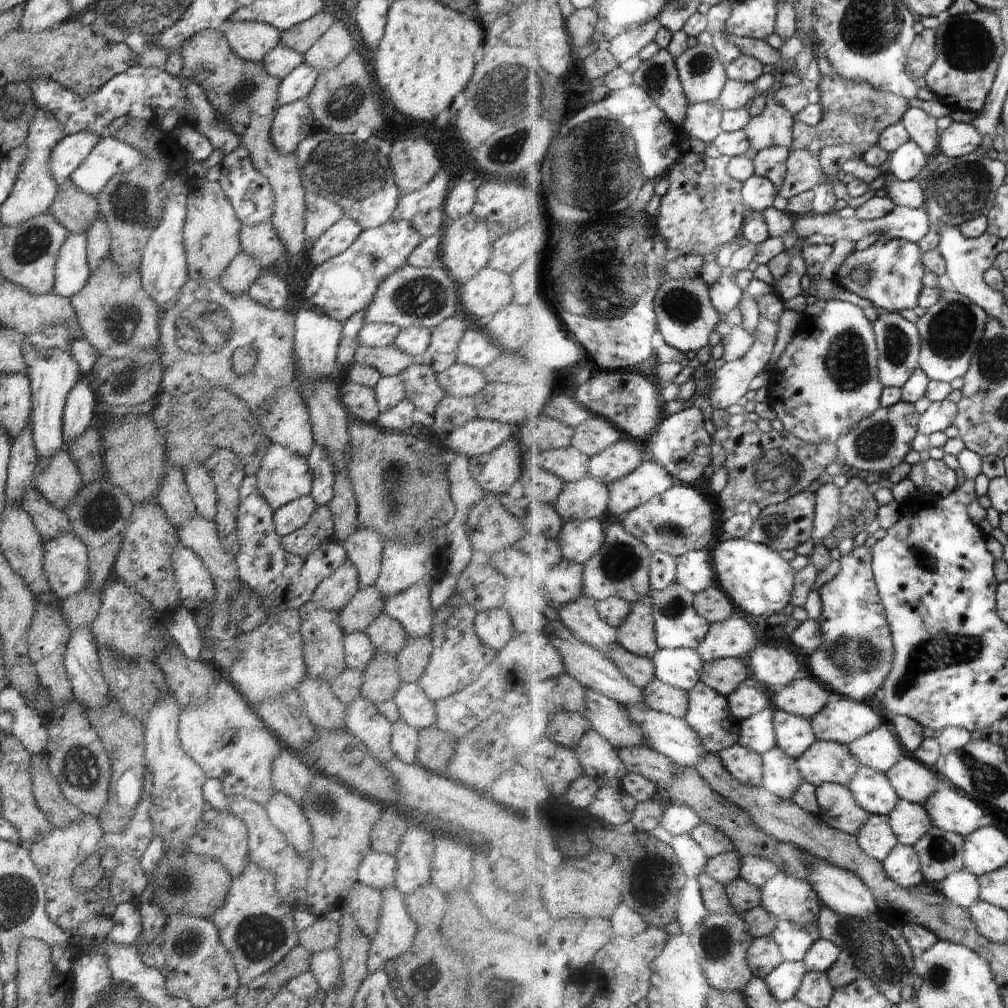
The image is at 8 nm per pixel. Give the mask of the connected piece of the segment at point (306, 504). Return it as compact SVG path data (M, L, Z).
M311 495L297 498L290 504L273 511L276 532L285 537L295 530L301 529L309 520L317 504Z

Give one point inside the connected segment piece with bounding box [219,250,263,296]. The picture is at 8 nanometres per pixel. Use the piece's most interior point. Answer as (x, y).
(243, 270)

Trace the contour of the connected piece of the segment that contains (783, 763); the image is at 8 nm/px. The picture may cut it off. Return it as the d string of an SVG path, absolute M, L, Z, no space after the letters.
M780 746L772 748L763 756L765 757L763 786L783 799L793 800L793 796L806 781L798 759L791 757Z

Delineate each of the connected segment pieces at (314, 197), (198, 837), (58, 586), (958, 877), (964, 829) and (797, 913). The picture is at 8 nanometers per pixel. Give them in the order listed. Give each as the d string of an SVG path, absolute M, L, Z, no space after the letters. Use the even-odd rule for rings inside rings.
M306 192L305 197L305 240L312 244L345 214L342 209L316 193Z
M206 805L206 809L202 812L202 818L196 826L194 836L190 836L190 840L186 842L186 849L195 854L204 854L214 860L220 860L224 864L224 868L230 872L231 877L234 877L238 876L246 866L248 842L246 824L238 816L229 810L218 812L218 810Z
M74 532L44 541L44 576L62 602L82 592L90 582L87 548Z
M966 867L946 879L940 888L954 904L970 909L981 898L981 877Z
M947 785L931 796L925 807L929 809L936 827L967 837L984 826L984 805L956 786Z
M780 872L766 884L764 908L781 920L802 924L817 923L824 907L820 895L808 881Z

